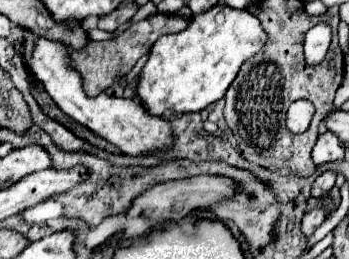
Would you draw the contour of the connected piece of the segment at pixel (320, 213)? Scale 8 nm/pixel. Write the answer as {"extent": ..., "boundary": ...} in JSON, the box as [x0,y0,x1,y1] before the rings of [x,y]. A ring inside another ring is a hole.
{"extent":[302,207,328,235],"boundary":[[[314,207],[312,211],[308,211],[302,219],[302,233],[312,235],[320,227],[320,223],[326,219],[326,215],[328,215],[328,211],[324,207]]]}

